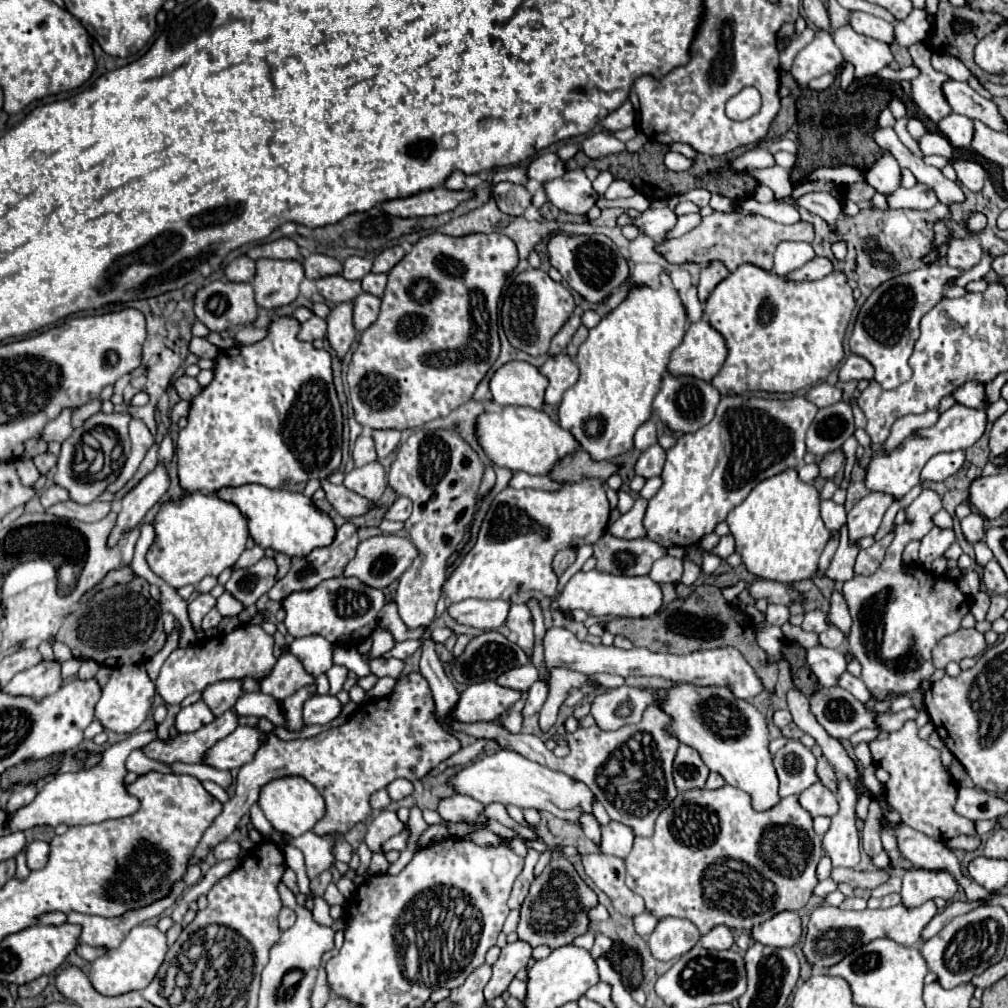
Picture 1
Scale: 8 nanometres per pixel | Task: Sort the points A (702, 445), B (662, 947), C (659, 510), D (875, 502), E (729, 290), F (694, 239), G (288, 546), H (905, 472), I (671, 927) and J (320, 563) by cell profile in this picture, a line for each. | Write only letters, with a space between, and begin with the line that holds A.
A C
B I
D
E
F
G
H
J

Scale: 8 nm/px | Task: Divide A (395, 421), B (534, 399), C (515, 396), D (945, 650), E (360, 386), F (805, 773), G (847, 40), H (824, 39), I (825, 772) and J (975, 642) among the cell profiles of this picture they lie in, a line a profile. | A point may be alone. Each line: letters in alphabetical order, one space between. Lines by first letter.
A E
B C
D J
F
G
H
I

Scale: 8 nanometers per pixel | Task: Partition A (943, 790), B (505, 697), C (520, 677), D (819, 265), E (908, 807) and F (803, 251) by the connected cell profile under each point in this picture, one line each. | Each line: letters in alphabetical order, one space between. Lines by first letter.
A E
B
C
D
F

